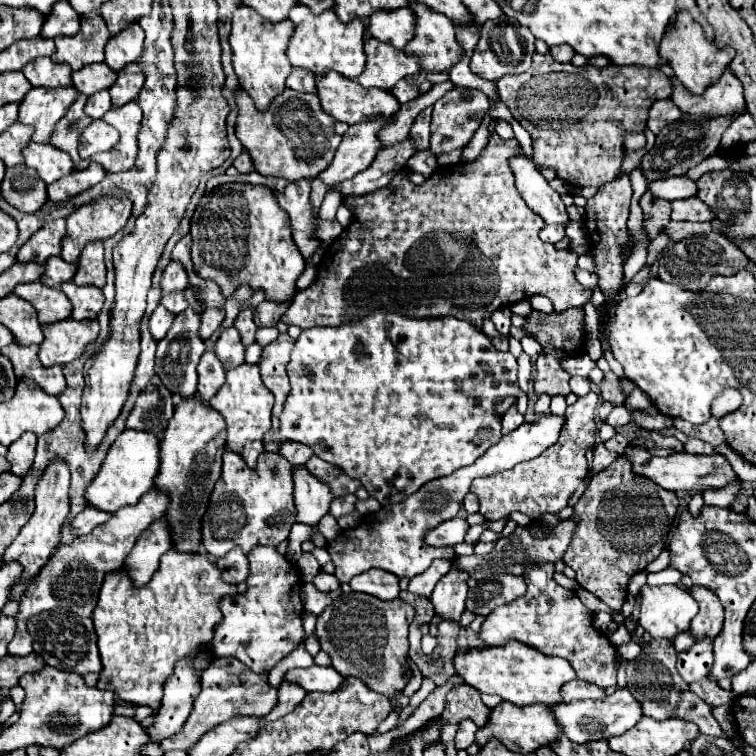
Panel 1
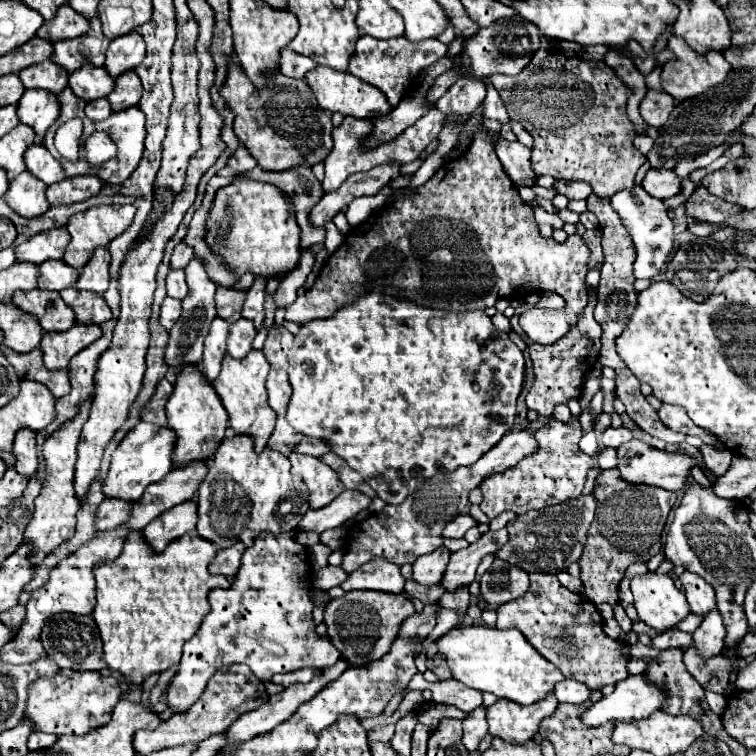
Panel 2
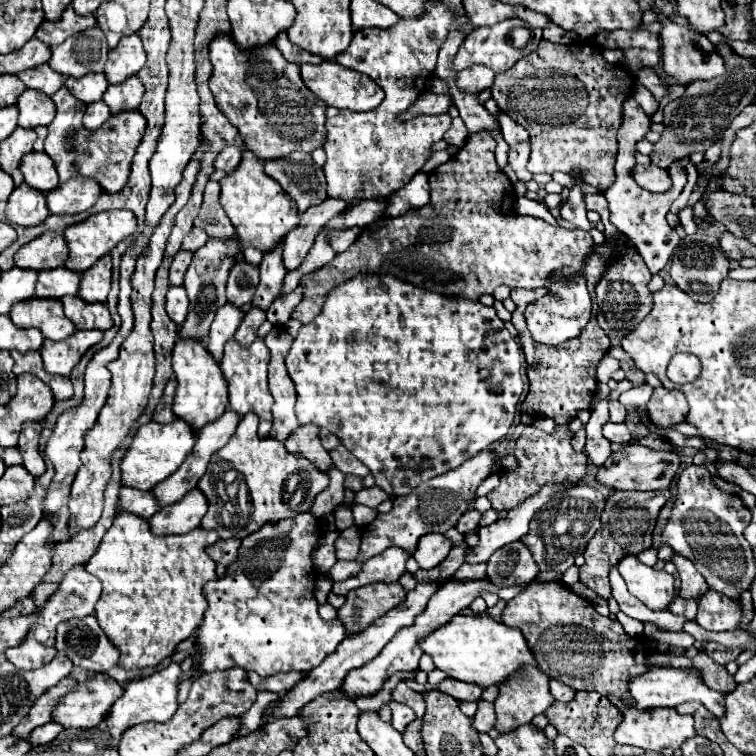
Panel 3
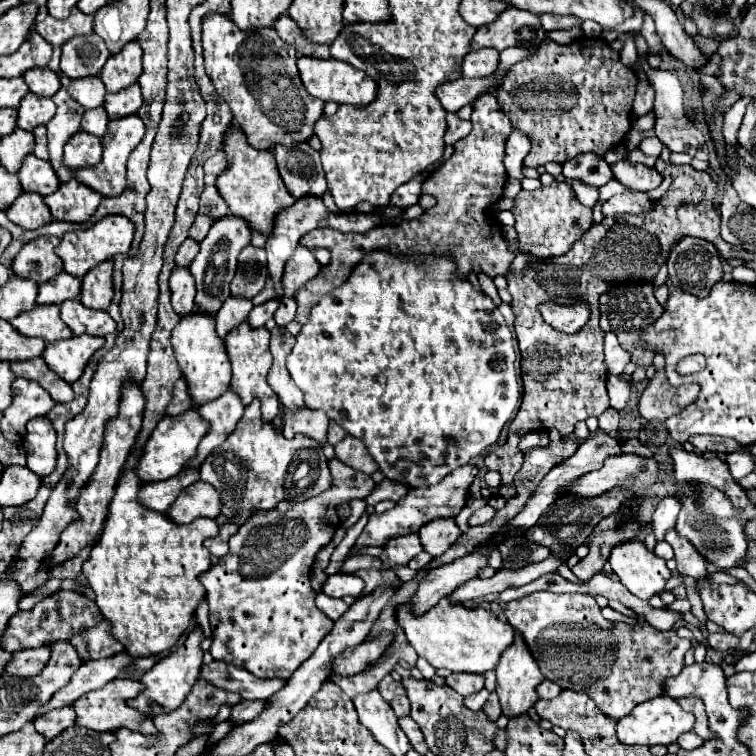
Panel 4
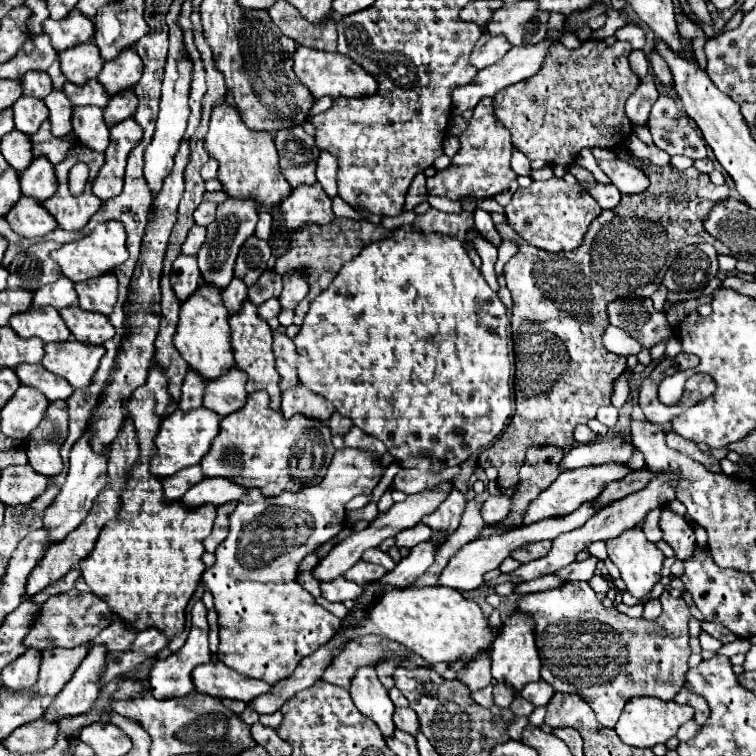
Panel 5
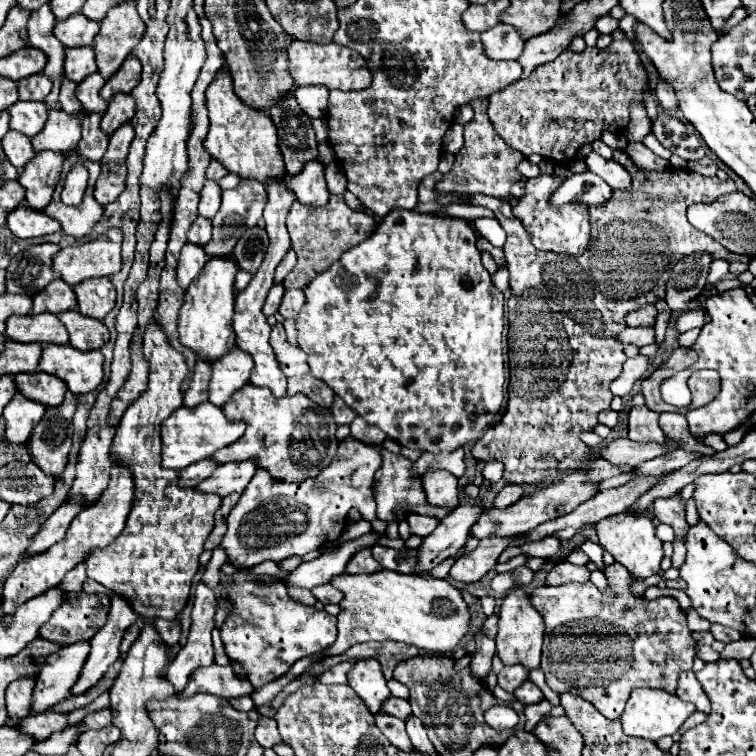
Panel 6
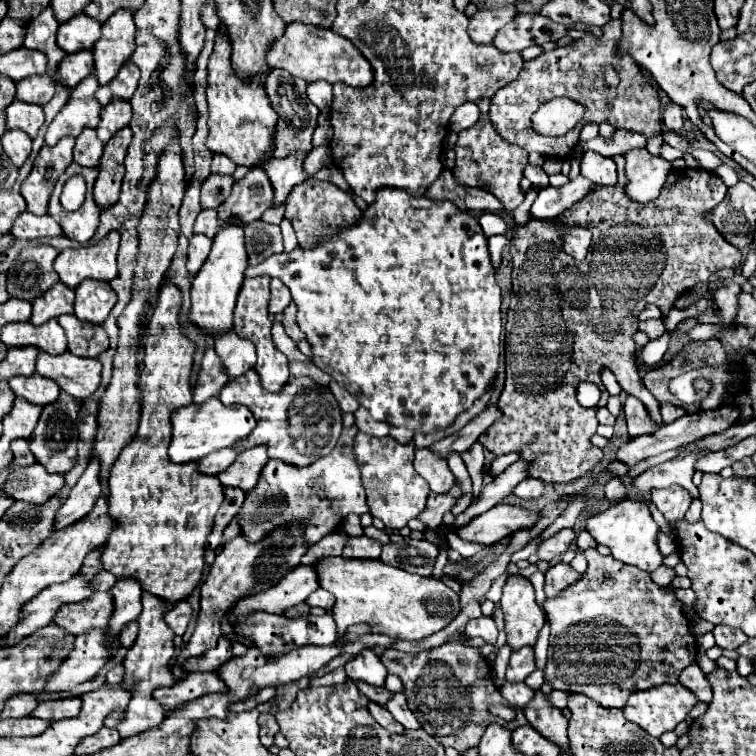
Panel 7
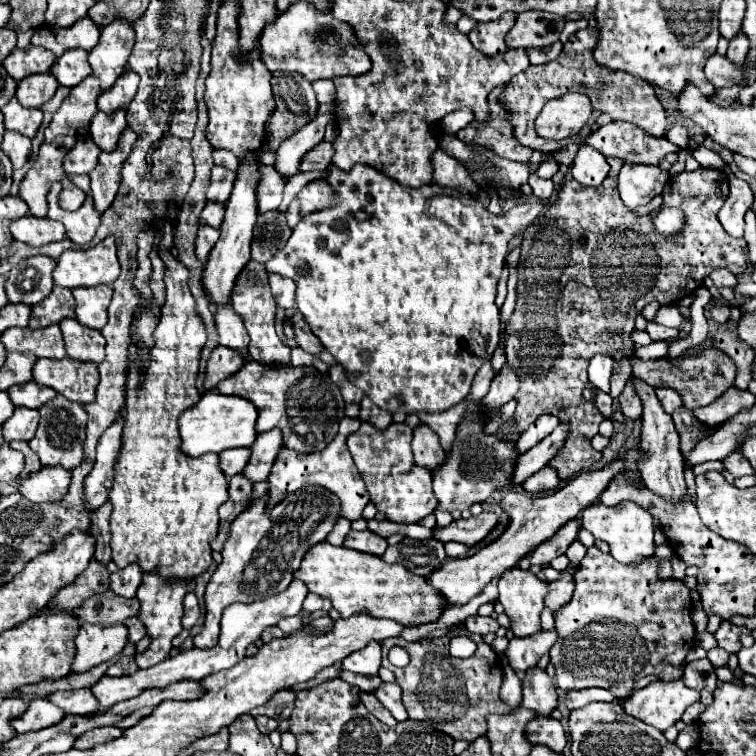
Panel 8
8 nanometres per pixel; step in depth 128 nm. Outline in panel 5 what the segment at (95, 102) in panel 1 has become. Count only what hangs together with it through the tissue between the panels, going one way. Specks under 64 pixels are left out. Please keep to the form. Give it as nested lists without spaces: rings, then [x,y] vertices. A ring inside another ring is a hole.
[[[76,106],[72,116],[72,126],[76,138],[96,150],[104,152],[108,146],[108,126],[102,120],[102,110],[96,106]]]

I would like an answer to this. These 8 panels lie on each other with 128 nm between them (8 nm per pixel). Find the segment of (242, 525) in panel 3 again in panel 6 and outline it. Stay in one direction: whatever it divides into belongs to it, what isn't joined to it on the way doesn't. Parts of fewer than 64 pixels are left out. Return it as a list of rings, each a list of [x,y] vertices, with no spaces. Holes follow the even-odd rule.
[[[246,384],[242,390],[234,392],[232,400],[224,406],[224,414],[228,420],[244,422],[246,432],[228,448],[222,448],[216,456],[210,456],[216,464],[256,460],[256,466],[268,470],[274,480],[304,482],[308,478],[316,478],[320,468],[328,466],[336,456],[338,442],[332,412],[314,406],[314,402],[304,394],[274,398],[268,388]]]

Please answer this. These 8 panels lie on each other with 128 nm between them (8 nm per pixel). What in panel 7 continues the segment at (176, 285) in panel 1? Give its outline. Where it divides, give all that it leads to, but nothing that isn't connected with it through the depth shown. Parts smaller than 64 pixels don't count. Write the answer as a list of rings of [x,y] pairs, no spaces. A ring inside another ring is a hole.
[[[210,174],[202,184],[202,198],[200,198],[202,208],[218,208],[228,198],[232,184],[234,184],[232,176]]]

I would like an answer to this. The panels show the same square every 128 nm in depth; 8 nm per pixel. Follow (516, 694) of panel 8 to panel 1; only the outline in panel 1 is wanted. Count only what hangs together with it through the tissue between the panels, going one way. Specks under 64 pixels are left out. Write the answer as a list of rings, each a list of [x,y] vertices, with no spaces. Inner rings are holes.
[[[572,680],[562,688],[562,696],[564,702],[572,702],[572,700],[602,700],[606,698],[606,692],[602,688],[598,688],[596,684],[584,682],[584,680]]]

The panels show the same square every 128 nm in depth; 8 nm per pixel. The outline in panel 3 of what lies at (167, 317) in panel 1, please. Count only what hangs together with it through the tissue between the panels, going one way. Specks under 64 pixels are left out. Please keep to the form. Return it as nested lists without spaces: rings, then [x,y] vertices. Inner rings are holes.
[[[172,286],[166,294],[166,314],[174,324],[182,324],[184,316],[188,314],[188,296],[182,286]]]

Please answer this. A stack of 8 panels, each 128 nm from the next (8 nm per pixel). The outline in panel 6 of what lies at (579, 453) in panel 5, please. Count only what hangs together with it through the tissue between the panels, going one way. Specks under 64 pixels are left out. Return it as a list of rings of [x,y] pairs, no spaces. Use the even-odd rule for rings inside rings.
[[[618,438],[614,442],[610,442],[606,448],[602,448],[598,452],[598,458],[608,460],[614,466],[632,466],[636,468],[638,464],[652,460],[660,454],[666,454],[666,450],[674,450],[676,444],[672,440],[666,440],[666,448],[658,446],[656,442],[648,442],[648,444],[640,444],[640,442],[632,442],[628,438]]]

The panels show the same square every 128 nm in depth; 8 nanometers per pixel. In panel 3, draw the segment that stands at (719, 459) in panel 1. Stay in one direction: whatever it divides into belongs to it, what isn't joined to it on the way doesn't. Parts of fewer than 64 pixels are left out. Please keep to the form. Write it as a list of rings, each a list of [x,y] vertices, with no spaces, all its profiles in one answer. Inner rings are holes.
[[[628,444],[614,452],[604,466],[598,470],[598,482],[612,490],[666,490],[676,476],[680,466],[680,456],[676,452],[658,452],[642,444]]]

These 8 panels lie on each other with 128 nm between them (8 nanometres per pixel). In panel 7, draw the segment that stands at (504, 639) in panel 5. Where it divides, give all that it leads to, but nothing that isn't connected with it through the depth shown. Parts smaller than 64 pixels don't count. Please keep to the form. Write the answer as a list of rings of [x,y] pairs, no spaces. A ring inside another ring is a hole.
[[[510,576],[500,600],[506,622],[506,644],[512,650],[534,646],[544,626],[544,612],[534,600],[534,588],[528,578]]]

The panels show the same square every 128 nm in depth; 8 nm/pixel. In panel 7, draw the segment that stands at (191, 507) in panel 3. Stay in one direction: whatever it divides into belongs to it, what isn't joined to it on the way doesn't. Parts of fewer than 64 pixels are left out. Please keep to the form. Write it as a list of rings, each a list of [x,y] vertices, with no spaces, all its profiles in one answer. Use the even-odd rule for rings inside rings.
[[[256,446],[242,454],[238,454],[236,464],[228,466],[224,472],[216,474],[224,488],[244,488],[244,492],[252,490],[260,478],[260,470],[268,462],[268,448]]]

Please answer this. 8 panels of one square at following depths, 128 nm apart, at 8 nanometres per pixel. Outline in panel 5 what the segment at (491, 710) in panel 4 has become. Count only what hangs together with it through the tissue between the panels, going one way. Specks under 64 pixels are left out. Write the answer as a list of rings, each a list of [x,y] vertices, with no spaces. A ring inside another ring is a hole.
[[[496,684],[494,686],[494,704],[498,708],[508,708],[512,704],[512,700],[514,700],[512,688],[508,688],[506,684]]]

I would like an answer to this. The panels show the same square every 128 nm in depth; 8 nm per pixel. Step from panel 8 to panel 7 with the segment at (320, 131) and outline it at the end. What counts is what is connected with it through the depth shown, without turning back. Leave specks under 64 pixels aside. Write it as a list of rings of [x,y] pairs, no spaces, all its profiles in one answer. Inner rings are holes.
[[[292,154],[288,158],[284,158],[284,160],[272,158],[272,160],[262,164],[262,168],[264,168],[264,172],[266,172],[266,176],[268,176],[268,180],[270,180],[272,188],[274,188],[274,202],[272,202],[272,206],[280,206],[286,200],[288,192],[296,184],[306,180],[304,178],[306,174],[302,172],[304,156],[306,154]]]

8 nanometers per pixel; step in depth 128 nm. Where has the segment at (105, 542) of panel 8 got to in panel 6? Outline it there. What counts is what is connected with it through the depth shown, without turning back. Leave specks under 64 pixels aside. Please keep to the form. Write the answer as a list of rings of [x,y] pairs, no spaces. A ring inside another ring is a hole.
[[[82,562],[76,568],[72,568],[72,572],[68,572],[68,576],[64,576],[64,580],[58,584],[58,588],[64,592],[80,592],[84,580],[86,580],[86,564]]]

